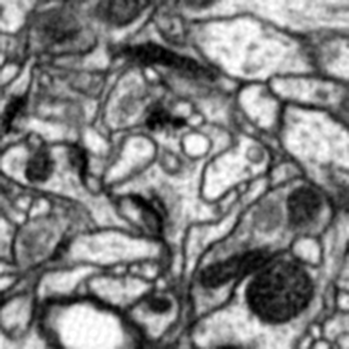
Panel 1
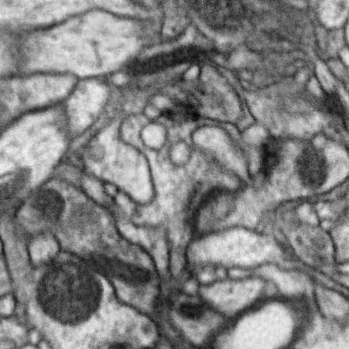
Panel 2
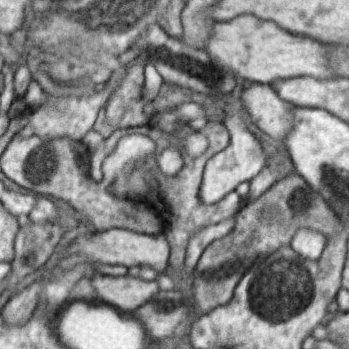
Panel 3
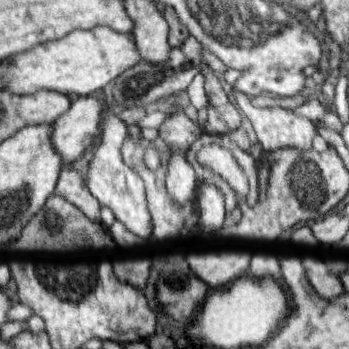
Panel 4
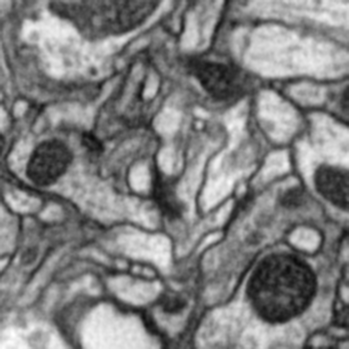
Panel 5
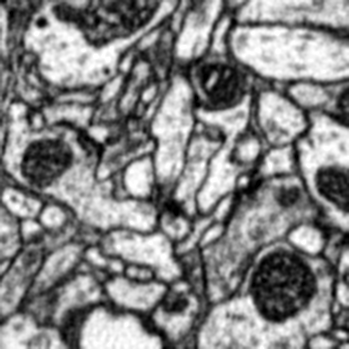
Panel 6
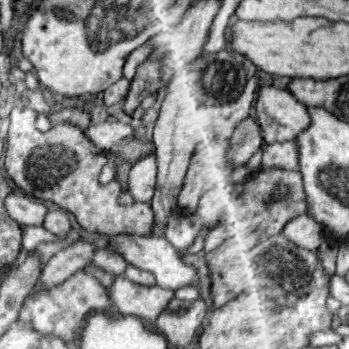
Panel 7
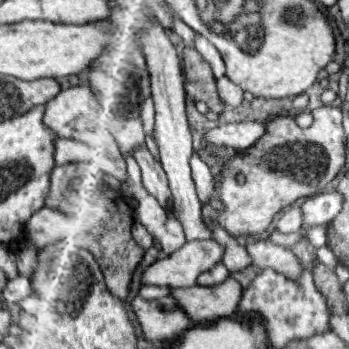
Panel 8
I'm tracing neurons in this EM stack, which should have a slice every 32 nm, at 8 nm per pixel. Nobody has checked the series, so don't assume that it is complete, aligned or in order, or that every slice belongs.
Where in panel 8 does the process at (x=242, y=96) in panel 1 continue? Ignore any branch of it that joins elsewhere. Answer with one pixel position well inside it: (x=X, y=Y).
(x=71, y=116)

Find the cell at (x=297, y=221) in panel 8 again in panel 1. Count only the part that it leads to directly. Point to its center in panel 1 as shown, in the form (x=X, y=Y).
(x=41, y=206)

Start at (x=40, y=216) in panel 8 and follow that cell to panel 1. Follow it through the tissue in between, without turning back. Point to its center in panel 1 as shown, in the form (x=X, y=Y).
(x=307, y=250)

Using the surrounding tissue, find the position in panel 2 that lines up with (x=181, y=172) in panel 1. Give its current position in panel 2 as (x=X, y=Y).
(x=170, y=164)

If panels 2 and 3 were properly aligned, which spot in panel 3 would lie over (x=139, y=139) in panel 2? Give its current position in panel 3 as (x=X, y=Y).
(x=211, y=147)

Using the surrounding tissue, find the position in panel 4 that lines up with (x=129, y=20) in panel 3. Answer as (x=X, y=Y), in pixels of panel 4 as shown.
(x=220, y=33)

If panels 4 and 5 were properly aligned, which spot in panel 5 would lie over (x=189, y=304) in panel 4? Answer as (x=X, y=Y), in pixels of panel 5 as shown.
(x=159, y=324)

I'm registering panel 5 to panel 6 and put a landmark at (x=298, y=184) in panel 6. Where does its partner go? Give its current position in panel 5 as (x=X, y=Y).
(x=296, y=184)

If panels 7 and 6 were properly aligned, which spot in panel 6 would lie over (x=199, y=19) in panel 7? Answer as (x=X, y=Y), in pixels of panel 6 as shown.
(x=201, y=24)

